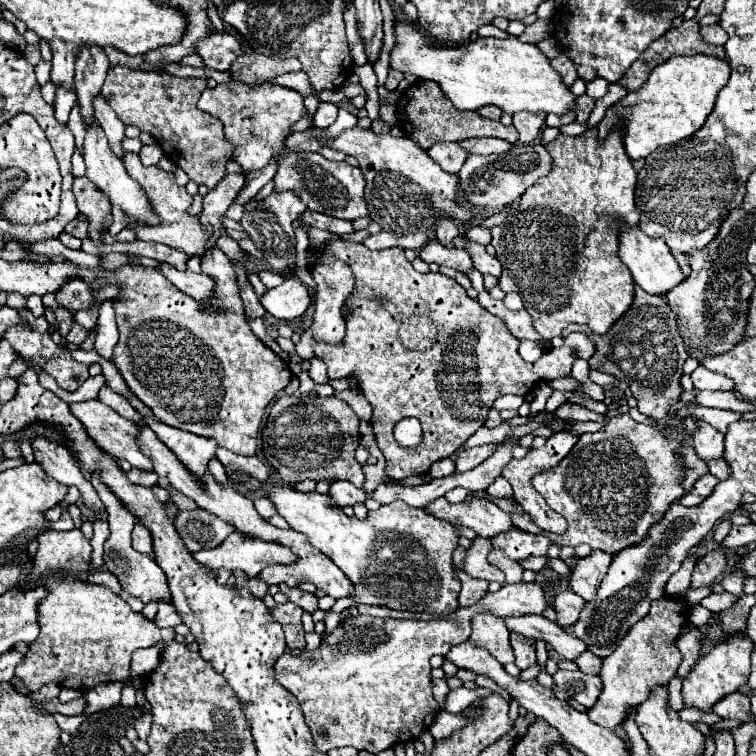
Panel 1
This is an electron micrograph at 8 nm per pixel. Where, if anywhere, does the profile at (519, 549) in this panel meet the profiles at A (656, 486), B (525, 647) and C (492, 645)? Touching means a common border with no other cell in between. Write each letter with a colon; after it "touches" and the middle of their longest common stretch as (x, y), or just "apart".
A: touches (534, 533)
B: apart
C: apart

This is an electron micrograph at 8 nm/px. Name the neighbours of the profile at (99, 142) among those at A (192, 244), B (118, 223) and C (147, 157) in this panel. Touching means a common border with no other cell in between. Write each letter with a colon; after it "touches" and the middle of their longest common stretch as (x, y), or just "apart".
A: touches (147, 198)
B: touches (121, 210)
C: apart

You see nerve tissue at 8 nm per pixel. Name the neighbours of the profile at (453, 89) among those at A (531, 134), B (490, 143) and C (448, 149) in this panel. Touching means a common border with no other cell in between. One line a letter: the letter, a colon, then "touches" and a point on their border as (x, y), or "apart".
A: touches (529, 112)
B: apart
C: apart

